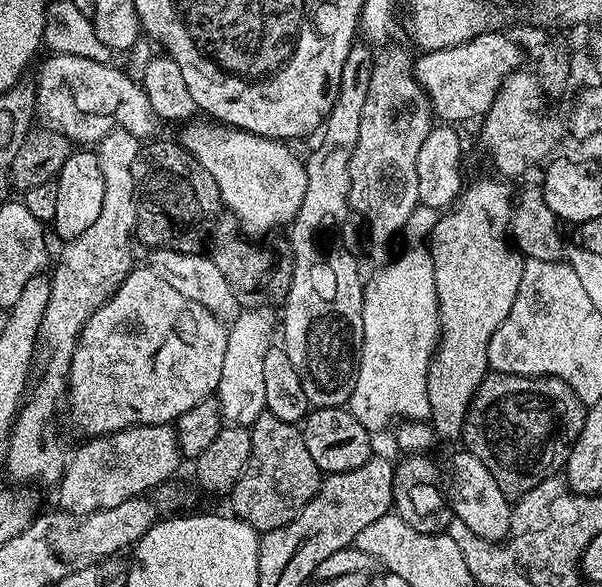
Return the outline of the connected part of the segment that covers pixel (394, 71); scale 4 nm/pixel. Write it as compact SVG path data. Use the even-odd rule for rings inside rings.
M385 49L382 51L382 53L378 52L376 54L375 60L373 62L373 74L371 75L371 83L367 87L367 103L363 103L363 119L359 119L359 143L355 143L355 155L351 155L351 167L349 170L351 171L351 195L349 196L349 207L350 210L354 214L357 213L359 216L362 217L363 220L366 221L367 224L369 224L369 245L371 248L374 249L375 252L381 253L385 249L385 245L389 245L392 243L393 240L396 239L397 236L400 238L402 236L401 228L404 227L405 224L408 223L409 220L414 220L415 214L418 212L419 209L419 175L417 174L417 160L419 159L419 147L423 147L423 139L427 139L427 135L435 128L435 116L433 108L430 106L429 98L427 98L427 94L424 92L424 90L421 88L420 83L416 79L416 75L414 73L414 58L411 56L409 58L409 53L405 49Z

